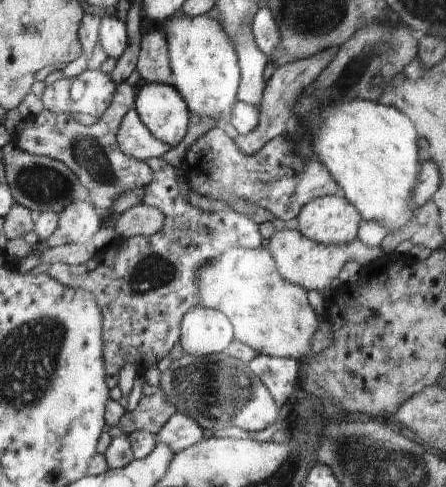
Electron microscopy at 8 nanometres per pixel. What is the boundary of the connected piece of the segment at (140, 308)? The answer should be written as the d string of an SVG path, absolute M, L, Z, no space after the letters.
M149 158L145 163L151 168L153 177L146 187L142 203L160 209L164 215L163 227L150 236L123 238L113 255L109 253L109 244L107 244L97 250L85 263L69 265L57 262L51 264L45 271L49 277L64 286L83 288L94 295L102 313L103 361L106 384L111 391L118 385L120 369L124 363L137 365L141 377L153 365L157 365L159 361L170 355L171 348L179 341L182 317L200 303L200 287L197 285L199 268L226 249L236 247L255 249L261 246L264 239L259 226L248 218L243 208L239 207L237 211L229 209L215 214L201 211L189 201L183 201L179 197L172 165L161 158Z

